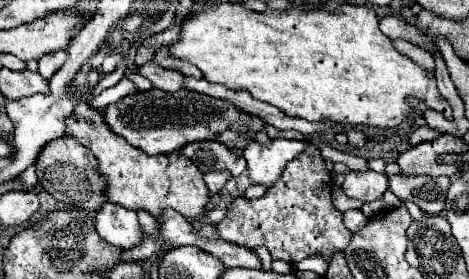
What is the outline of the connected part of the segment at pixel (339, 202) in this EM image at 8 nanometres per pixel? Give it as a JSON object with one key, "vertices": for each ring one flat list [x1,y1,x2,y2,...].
{"vertices":[[338,186,332,190,332,202,334,202,336,210,340,210,340,212,346,212,346,210,350,210,350,208,360,208,360,206,362,206,360,200,350,200,350,198,342,192,342,188,338,188]]}

